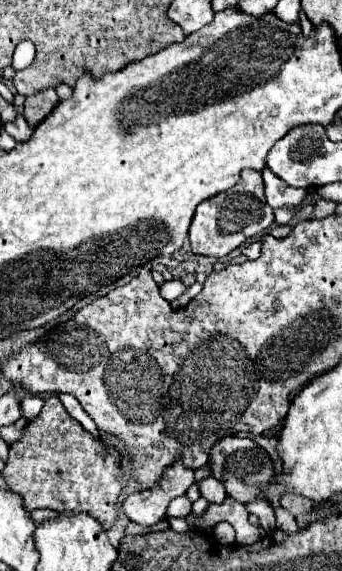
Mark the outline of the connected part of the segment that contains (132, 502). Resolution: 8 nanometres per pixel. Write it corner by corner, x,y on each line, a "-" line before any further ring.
182,462
170,464
162,478
144,492
134,492
124,500
126,516
140,526
154,526
164,518
166,504
170,500
184,496
186,490
194,484
194,470
186,468

